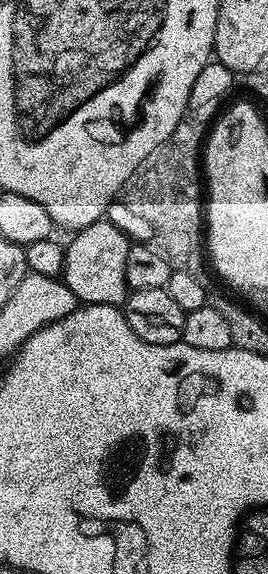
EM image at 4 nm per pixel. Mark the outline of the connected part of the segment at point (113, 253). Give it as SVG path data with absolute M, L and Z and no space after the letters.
M107 221L89 224L72 237L75 239L71 243L66 243L61 279L80 303L122 307L129 295L125 280L125 259L129 257L129 248L133 242L123 235L121 227Z

